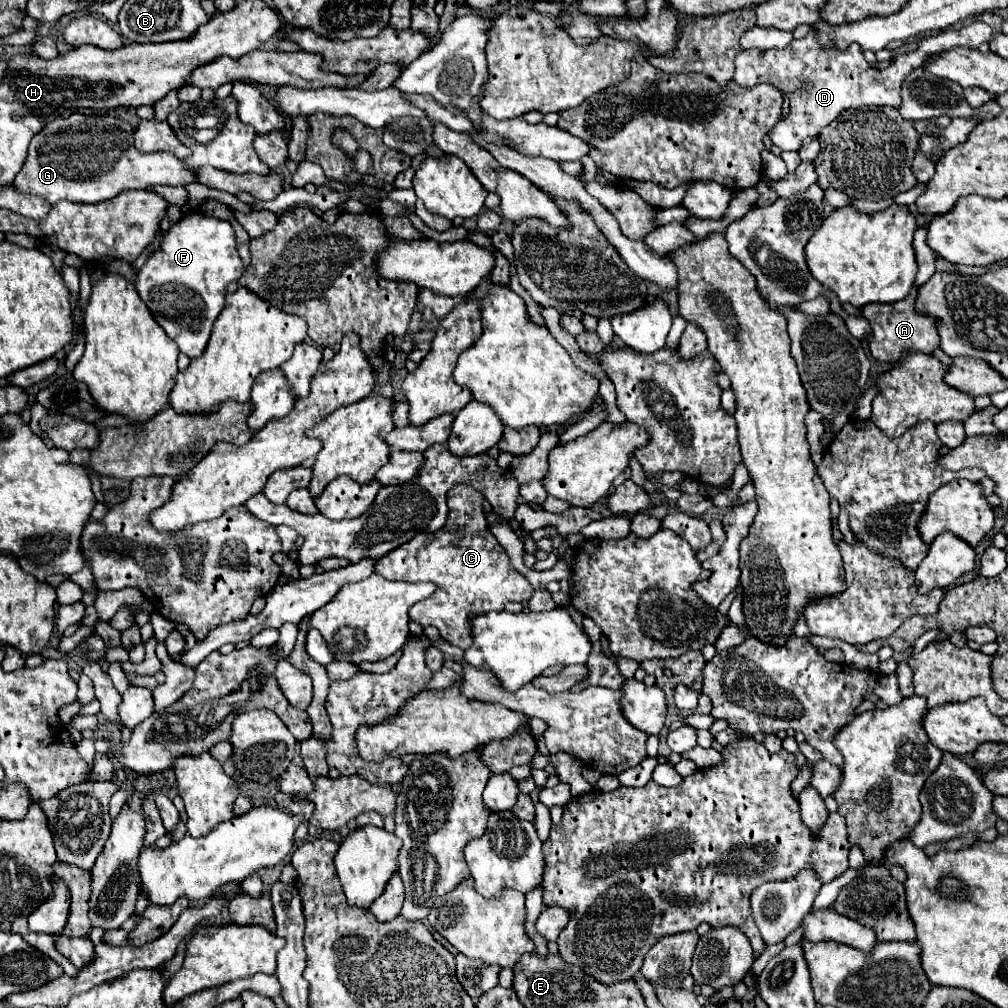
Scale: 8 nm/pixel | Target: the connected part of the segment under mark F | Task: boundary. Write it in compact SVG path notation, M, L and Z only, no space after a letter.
M198 212L162 232L162 246L140 268L136 290L180 352L188 358L198 358L224 308L228 282L238 280L242 272L244 264L236 250L234 228L224 220Z

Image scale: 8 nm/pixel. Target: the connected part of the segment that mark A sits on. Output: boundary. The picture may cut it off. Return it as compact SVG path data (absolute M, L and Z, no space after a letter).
M912 290L904 300L892 302L892 304L868 304L868 308L862 308L862 316L872 326L870 352L878 362L890 362L896 364L904 358L906 352L922 352L932 354L940 346L940 336L936 328L936 318L918 314L916 312L916 292Z

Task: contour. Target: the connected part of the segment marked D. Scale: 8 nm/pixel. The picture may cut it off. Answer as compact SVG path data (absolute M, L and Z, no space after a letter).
M980 20L970 26L962 26L958 30L948 28L936 36L926 38L916 52L902 54L890 62L886 70L874 70L858 44L850 44L844 52L838 48L820 48L816 30L810 30L806 38L792 40L792 44L784 50L742 50L736 56L736 74L734 82L744 88L752 88L760 82L770 82L786 92L790 98L790 114L778 122L768 134L772 142L782 150L800 150L804 138L818 136L818 130L828 126L842 110L862 108L862 106L894 106L898 108L902 102L900 90L908 74L916 68L922 68L928 62L928 56L938 56L944 50L952 48L970 48L978 50L980 44L992 40L992 28Z

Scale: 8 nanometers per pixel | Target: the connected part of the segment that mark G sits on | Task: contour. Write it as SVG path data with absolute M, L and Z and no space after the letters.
M74 112L68 118L58 116L32 138L28 158L14 180L14 188L22 194L40 196L50 204L60 200L98 204L130 188L186 186L198 180L198 168L184 164L174 154L142 154L136 150L132 134L126 120L108 114L86 116Z

